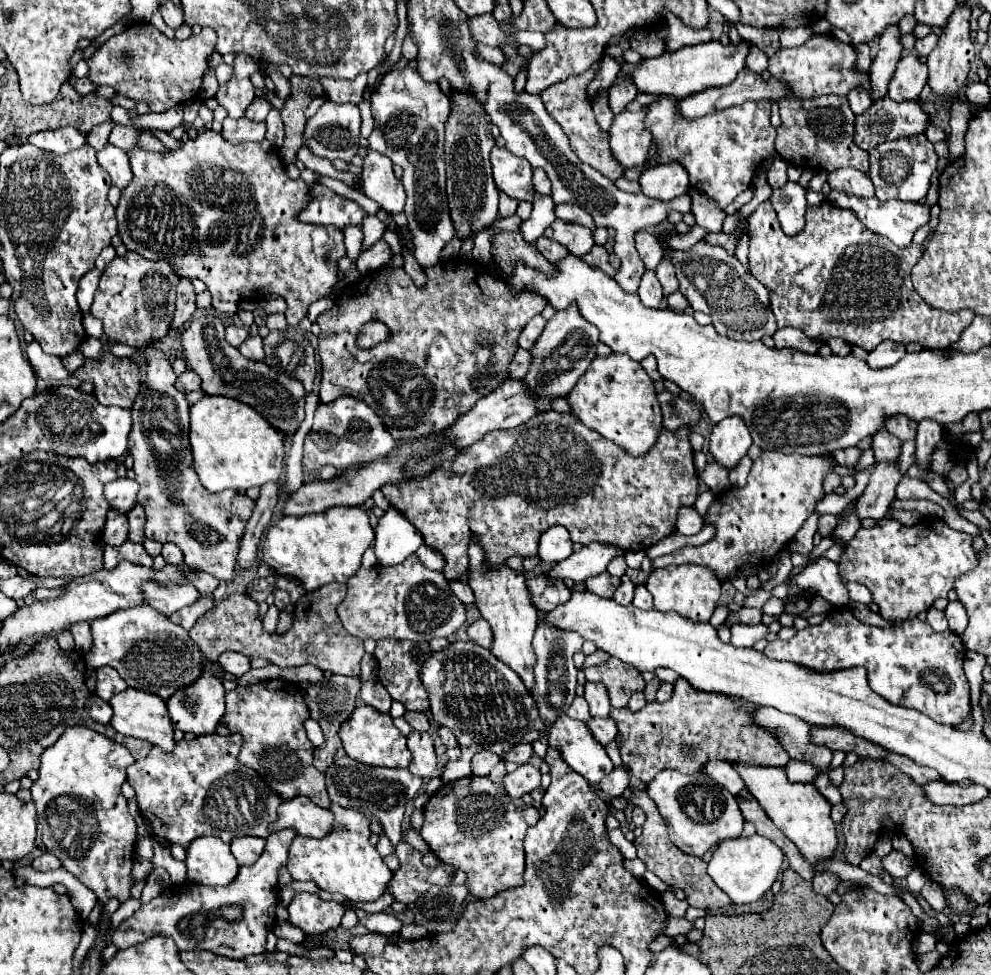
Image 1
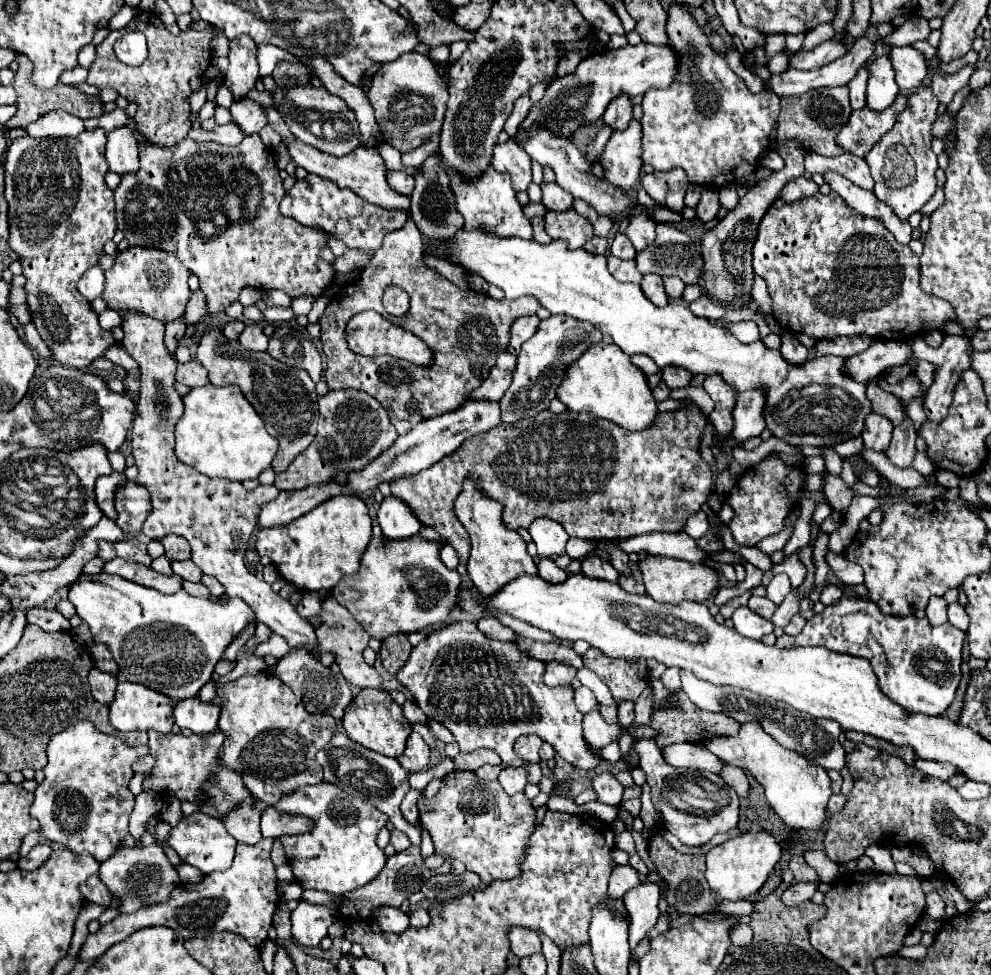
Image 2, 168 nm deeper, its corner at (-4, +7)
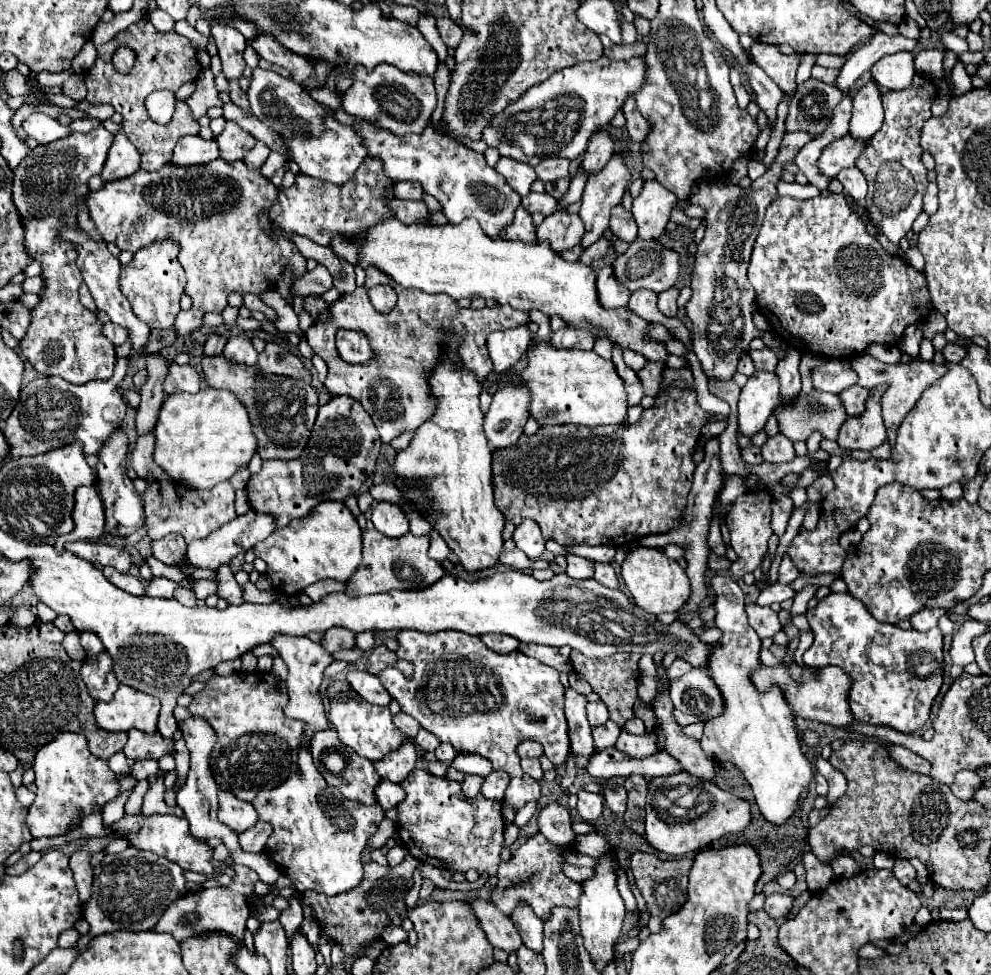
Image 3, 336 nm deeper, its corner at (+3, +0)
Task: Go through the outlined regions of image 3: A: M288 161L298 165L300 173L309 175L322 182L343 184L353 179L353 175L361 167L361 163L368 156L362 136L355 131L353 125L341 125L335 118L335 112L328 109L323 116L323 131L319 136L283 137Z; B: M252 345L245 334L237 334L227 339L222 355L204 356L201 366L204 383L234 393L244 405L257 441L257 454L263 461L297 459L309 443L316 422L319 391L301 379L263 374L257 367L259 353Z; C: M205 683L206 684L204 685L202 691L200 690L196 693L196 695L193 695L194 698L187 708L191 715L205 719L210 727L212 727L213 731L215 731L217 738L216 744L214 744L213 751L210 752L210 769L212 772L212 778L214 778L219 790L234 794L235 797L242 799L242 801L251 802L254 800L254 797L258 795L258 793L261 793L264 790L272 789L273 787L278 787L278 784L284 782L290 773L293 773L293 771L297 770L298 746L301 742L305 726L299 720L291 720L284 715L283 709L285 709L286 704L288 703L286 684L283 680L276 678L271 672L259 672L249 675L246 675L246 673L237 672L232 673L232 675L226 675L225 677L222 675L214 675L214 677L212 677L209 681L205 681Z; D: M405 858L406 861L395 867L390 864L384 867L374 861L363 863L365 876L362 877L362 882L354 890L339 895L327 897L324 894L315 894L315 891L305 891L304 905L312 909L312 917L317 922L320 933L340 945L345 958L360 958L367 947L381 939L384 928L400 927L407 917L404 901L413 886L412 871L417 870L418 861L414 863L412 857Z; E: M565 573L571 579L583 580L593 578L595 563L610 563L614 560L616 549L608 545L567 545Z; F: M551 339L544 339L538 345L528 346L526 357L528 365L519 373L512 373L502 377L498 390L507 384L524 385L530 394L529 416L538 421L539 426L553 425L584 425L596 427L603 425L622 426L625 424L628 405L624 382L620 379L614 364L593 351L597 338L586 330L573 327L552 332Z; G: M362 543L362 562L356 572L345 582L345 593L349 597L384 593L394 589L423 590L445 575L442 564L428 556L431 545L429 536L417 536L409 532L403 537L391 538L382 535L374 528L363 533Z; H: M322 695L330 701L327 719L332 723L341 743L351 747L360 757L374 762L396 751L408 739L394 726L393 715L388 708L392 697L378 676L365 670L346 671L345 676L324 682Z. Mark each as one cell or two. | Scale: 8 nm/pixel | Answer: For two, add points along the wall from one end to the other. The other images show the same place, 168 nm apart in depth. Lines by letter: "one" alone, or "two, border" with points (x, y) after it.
A: one
B: two, border (221, 355), (229, 361), (256, 365)
C: one
D: one
E: two, border (569, 554), (578, 554), (595, 562)
F: two, border (551, 339), (550, 343), (557, 348), (592, 350)
G: one
H: two, border (345, 675), (349, 684), (364, 699), (372, 704), (387, 707)

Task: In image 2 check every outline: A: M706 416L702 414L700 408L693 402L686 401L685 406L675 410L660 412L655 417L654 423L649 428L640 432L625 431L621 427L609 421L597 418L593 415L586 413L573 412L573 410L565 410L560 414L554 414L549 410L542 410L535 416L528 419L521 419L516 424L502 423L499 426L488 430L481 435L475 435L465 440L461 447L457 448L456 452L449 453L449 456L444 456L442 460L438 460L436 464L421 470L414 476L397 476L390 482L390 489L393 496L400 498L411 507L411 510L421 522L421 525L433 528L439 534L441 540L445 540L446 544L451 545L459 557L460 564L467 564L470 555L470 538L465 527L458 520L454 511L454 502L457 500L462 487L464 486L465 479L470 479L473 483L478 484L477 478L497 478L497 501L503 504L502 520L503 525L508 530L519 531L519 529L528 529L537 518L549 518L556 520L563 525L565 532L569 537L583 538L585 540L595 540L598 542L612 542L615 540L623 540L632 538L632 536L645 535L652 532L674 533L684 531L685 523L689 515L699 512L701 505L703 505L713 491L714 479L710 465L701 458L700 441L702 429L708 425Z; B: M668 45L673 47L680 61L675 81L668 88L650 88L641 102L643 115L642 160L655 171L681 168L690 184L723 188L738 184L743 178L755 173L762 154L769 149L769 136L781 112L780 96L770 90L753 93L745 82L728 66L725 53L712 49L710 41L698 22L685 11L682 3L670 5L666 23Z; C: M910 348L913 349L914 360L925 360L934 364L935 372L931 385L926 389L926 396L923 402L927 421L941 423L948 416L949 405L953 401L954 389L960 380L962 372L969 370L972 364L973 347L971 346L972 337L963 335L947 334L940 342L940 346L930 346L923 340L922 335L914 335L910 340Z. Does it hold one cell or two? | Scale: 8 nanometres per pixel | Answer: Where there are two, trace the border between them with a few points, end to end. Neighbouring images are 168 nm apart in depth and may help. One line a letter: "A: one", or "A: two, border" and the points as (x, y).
A: one
B: one
C: one

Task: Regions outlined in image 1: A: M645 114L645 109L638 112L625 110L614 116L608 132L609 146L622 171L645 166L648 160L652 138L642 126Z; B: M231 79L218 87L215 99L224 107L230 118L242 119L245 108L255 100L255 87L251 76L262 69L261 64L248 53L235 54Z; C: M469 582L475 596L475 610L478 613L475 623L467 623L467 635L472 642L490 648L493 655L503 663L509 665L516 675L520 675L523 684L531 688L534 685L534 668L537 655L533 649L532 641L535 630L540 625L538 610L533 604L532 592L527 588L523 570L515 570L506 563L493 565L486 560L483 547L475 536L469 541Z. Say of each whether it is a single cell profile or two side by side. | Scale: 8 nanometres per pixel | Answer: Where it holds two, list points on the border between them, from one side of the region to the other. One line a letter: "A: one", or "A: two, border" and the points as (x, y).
A: one
B: one
C: two, border (478, 616), (488, 623), (492, 631), (493, 638), (490, 647)

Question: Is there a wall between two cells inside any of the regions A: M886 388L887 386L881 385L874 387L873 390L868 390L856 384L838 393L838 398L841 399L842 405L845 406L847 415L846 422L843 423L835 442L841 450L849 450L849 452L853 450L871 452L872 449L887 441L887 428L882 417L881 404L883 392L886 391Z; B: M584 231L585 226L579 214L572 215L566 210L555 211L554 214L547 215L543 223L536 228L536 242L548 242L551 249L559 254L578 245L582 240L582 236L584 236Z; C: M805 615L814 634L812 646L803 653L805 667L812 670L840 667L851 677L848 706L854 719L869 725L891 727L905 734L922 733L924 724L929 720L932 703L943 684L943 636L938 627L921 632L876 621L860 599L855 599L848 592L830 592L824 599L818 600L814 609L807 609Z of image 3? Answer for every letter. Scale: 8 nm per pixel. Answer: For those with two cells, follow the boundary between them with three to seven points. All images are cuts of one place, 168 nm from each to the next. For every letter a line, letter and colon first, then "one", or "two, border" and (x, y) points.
A: two, border (870, 390), (864, 402), (864, 410), (855, 416), (847, 417)
B: one
C: one

